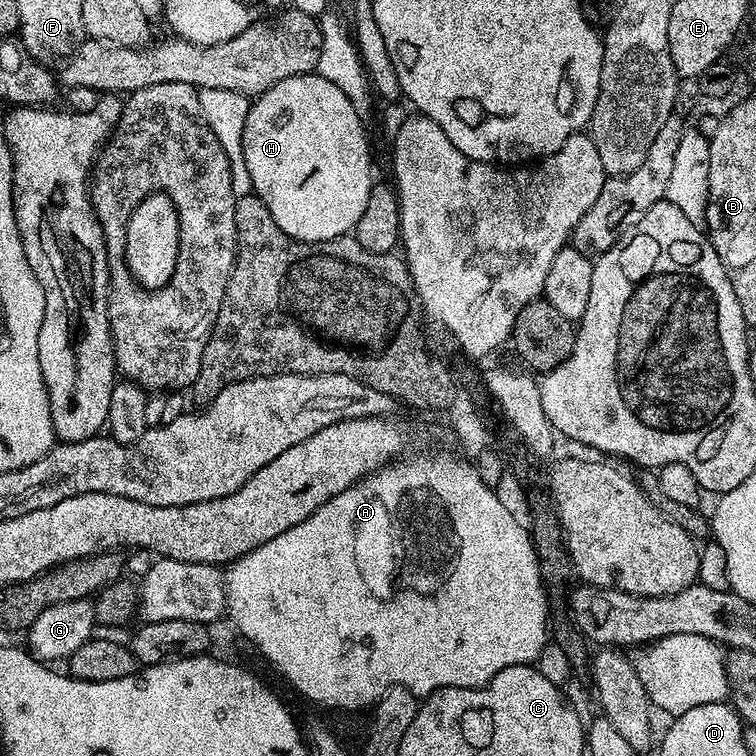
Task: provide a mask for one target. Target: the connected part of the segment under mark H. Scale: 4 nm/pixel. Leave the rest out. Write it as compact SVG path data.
M309 74L307 76L291 76L266 90L261 96L251 101L248 113L246 114L246 126L242 130L242 150L246 158L246 170L250 170L250 182L252 191L258 199L270 210L274 222L286 230L286 234L295 240L304 240L308 244L333 240L339 236L351 233L356 227L358 218L362 218L362 210L366 210L366 198L370 198L370 190L374 183L372 177L372 152L368 149L368 134L364 130L365 121L358 118L358 110L350 106L350 98L334 86L334 82L326 82L326 78Z

